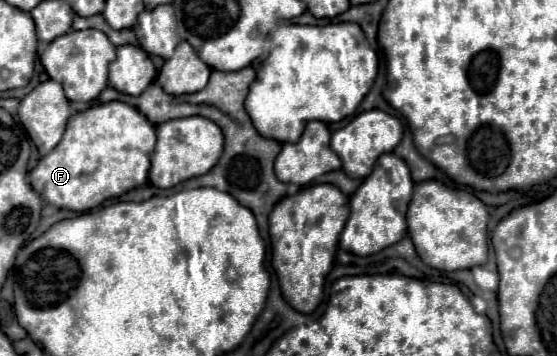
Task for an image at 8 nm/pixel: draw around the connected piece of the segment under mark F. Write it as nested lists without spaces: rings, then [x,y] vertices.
[[[121,101],[93,105],[87,111],[75,113],[69,119],[63,141],[49,155],[39,159],[37,167],[29,173],[29,181],[31,181],[31,187],[49,205],[83,213],[93,207],[99,207],[107,199],[119,197],[131,189],[141,187],[146,183],[153,185],[149,181],[149,171],[151,171],[151,155],[153,155],[155,147],[157,147],[157,126],[149,123],[135,107],[121,103]]]

